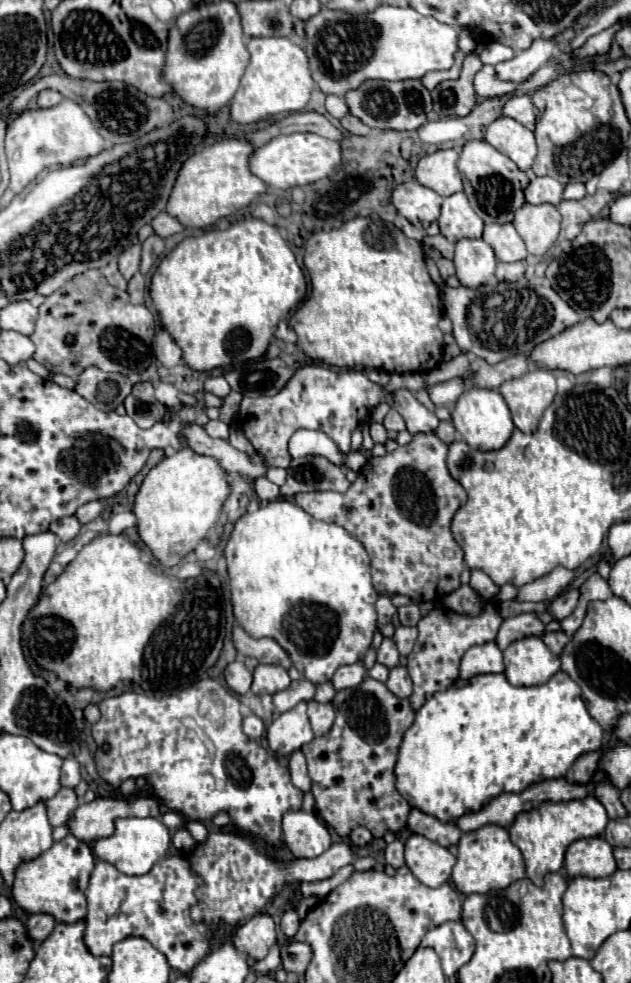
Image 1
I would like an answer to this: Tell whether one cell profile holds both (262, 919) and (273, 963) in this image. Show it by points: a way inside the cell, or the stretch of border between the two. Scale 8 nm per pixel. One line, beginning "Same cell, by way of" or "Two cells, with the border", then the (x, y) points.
Two cells, with the border (254, 962), (258, 962), (264, 959), (264, 957), (266, 957), (266, 955), (270, 952), (272, 945), (274, 945), (275, 942), (279, 940)

